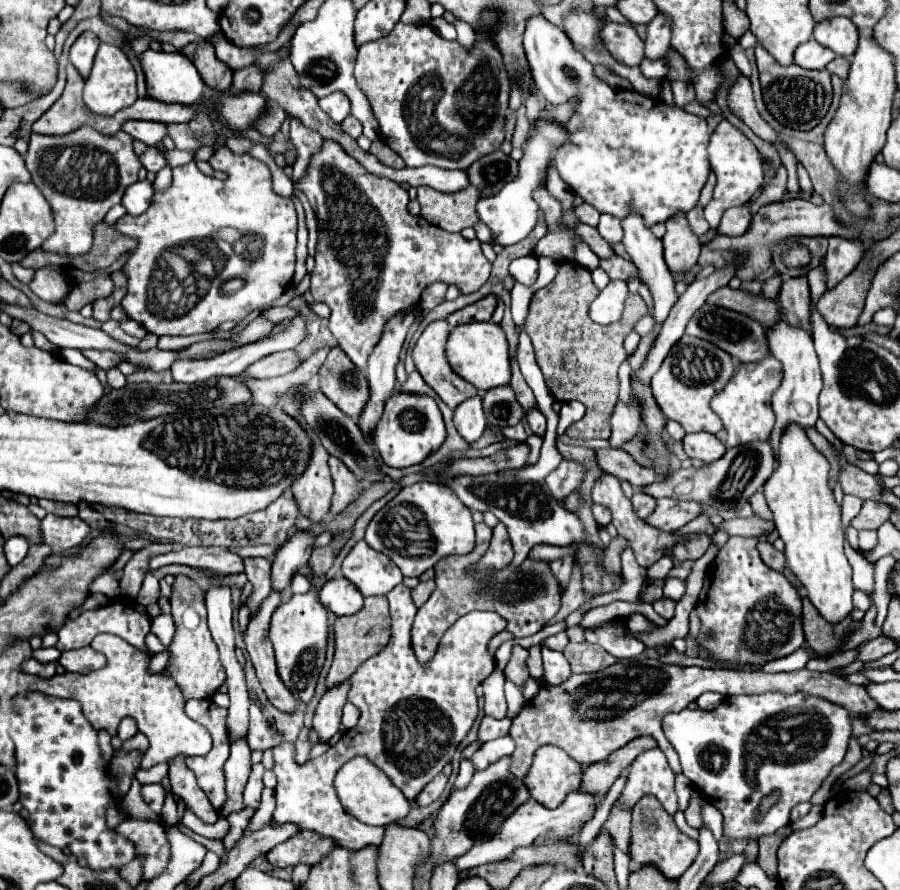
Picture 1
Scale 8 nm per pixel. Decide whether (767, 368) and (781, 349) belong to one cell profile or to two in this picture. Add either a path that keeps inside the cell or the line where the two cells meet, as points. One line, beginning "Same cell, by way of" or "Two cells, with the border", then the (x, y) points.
Two cells, with the border (769, 442), (775, 425), (775, 415), (771, 400), (776, 389), (780, 387), (782, 378), (781, 363), (771, 354)

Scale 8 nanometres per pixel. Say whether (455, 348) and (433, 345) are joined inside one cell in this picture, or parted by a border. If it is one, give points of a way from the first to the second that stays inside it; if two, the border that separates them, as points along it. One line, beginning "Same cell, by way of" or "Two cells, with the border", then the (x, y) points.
Two cells, with the border (453, 328), (446, 343), (446, 357), (448, 357), (452, 369), (462, 379), (469, 381), (474, 387), (477, 387), (480, 393)

